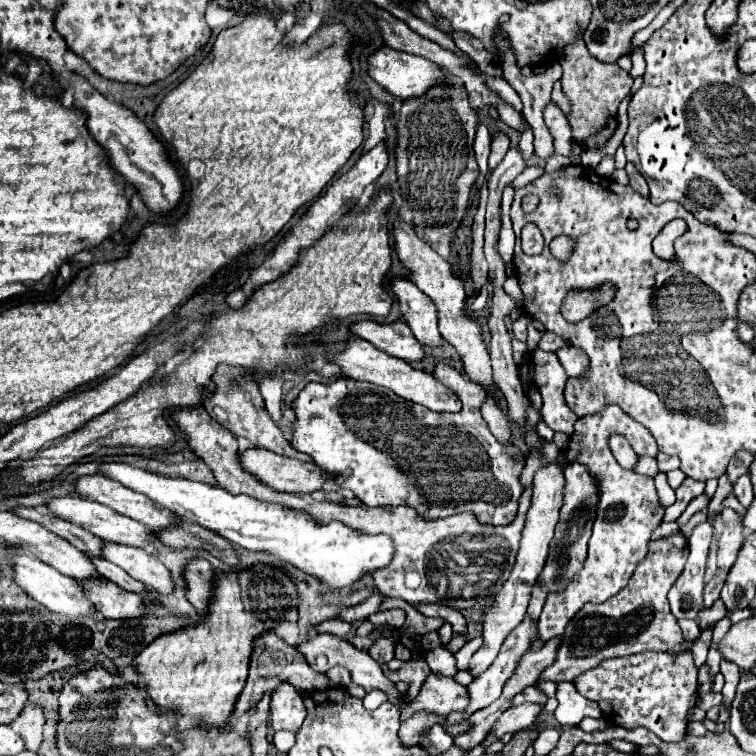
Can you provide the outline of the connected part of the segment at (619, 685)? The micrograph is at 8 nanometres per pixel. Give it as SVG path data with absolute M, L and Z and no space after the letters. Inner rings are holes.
M640 652L636 656L604 660L574 680L576 690L596 700L604 716L624 728L650 728L661 740L679 742L686 736L688 712L698 700L698 668L692 652L668 656L666 652Z

